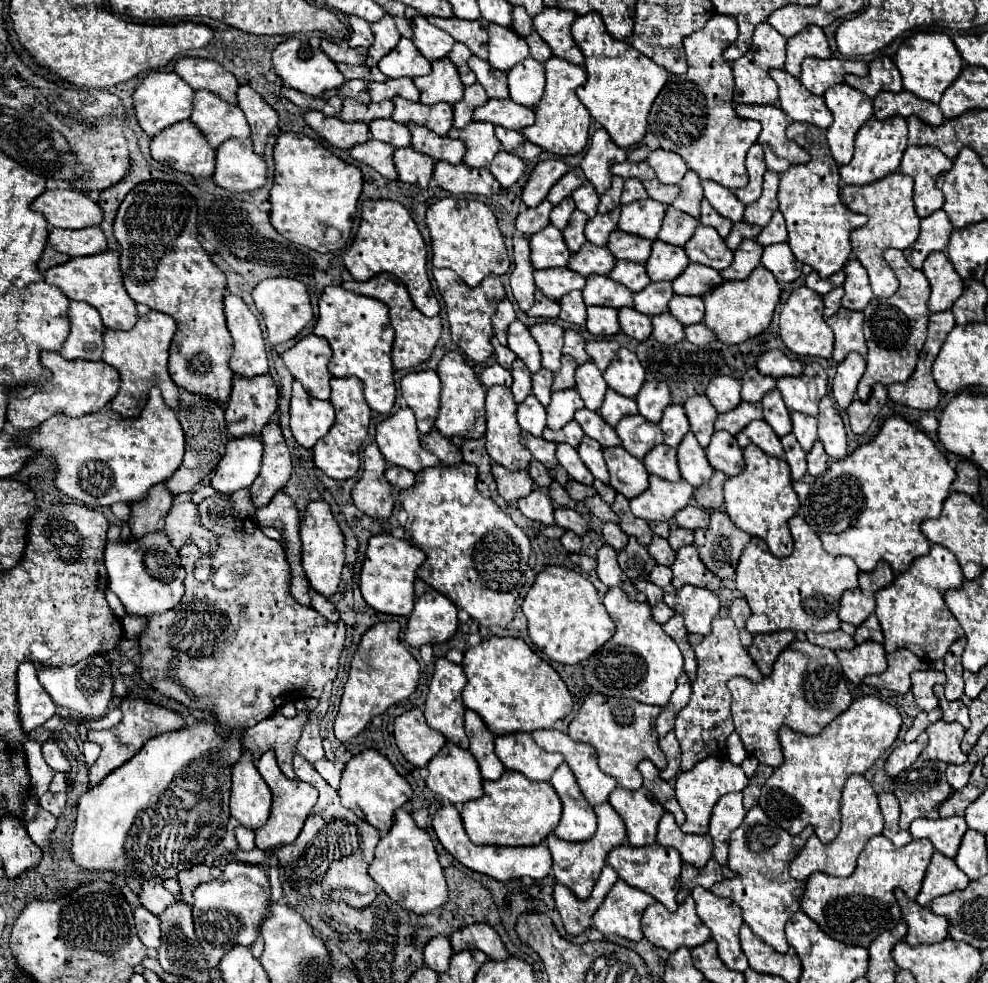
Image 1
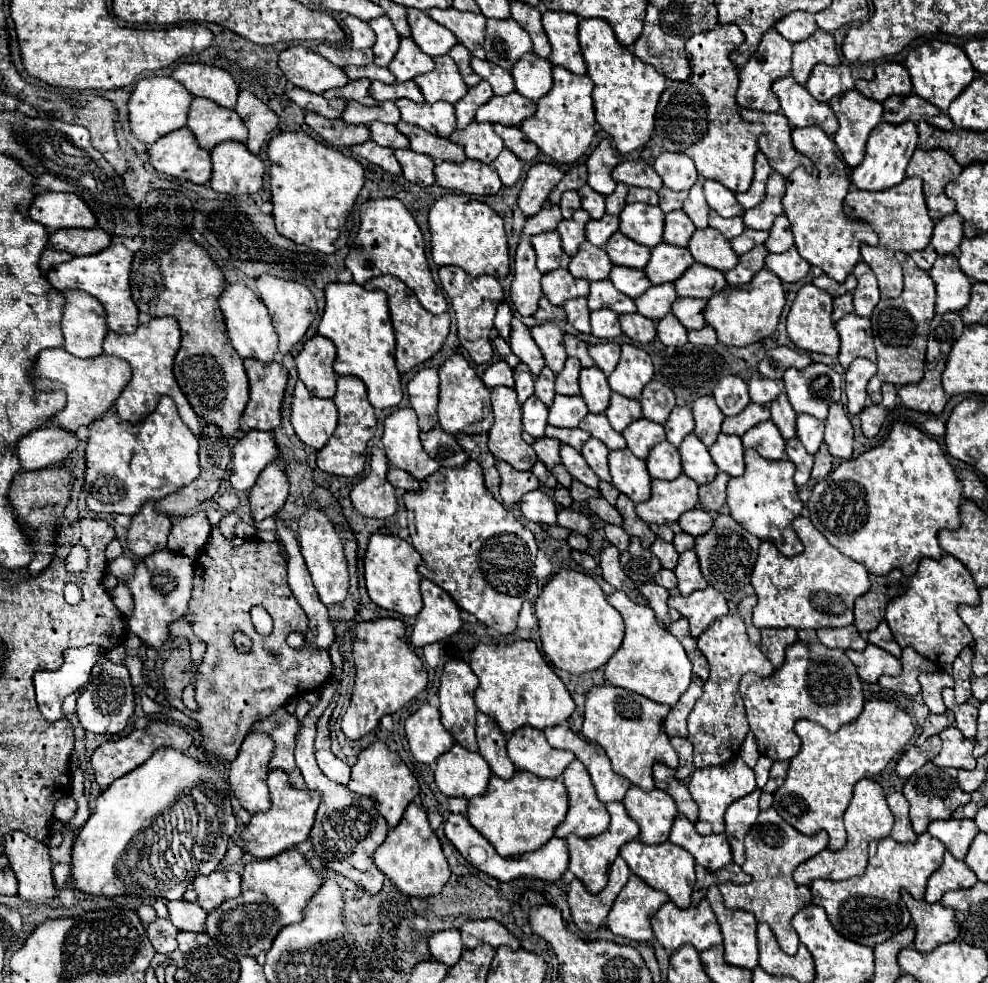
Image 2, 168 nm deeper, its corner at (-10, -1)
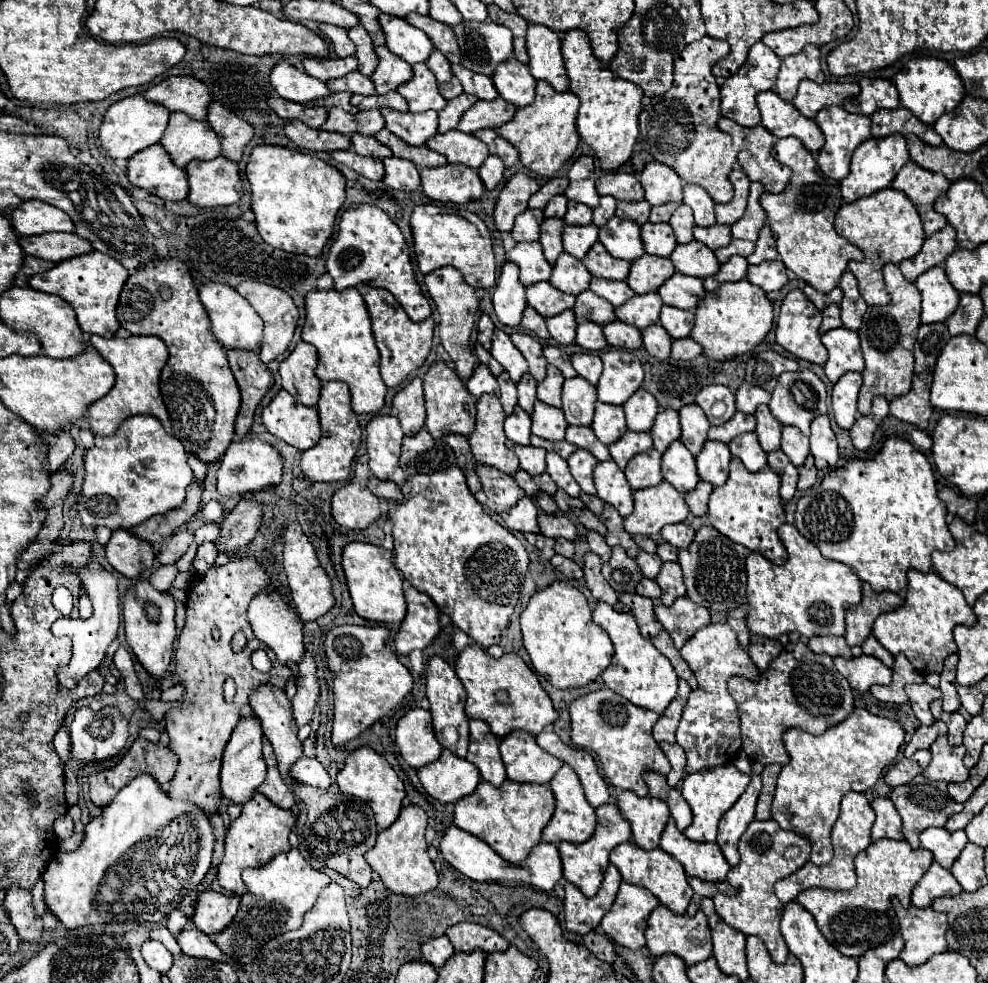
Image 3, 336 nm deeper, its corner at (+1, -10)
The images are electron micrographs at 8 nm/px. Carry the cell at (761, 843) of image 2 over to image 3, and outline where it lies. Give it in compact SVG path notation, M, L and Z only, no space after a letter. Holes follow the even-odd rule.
M753 820L739 840L739 854L741 854L739 866L731 868L731 872L727 874L727 882L735 886L739 892L735 896L725 896L725 894L713 896L715 910L729 926L735 926L739 932L747 936L749 934L759 936L765 942L771 958L777 964L783 964L789 954L787 944L779 930L785 904L775 896L773 886L777 880L793 874L809 860L811 844L803 836L781 830L773 820L765 820L765 822ZM789 848L793 848L793 856L789 856Z

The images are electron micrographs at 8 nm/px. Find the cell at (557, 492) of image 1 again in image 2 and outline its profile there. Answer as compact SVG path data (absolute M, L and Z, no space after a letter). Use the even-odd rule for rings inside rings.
M556 485L556 489L554 489L554 501L560 505L560 507L570 507L572 505L572 497L570 497L570 491L568 489L564 489L562 485Z

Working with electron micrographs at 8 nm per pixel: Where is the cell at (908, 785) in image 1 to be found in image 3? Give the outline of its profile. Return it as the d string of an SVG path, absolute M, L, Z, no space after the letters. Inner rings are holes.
M915 776L911 782L901 784L897 788L893 788L891 792L891 802L895 804L901 820L903 820L903 834L905 840L913 846L913 850L919 848L919 834L929 828L929 826L945 826L947 818L955 812L963 810L963 804L957 804L953 798L949 798L947 794L947 782L933 782L925 776Z

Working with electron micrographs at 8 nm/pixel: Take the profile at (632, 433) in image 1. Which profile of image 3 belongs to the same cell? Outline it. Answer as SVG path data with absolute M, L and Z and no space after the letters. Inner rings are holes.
M625 432L617 442L609 446L609 452L619 468L625 468L629 460L645 450L653 448L653 438L647 432Z

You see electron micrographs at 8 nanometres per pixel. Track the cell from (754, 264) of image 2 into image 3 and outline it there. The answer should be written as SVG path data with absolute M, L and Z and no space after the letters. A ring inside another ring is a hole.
M743 256L729 258L729 262L725 262L715 276L705 278L705 290L713 292L713 290L719 290L727 282L739 282L739 280L743 280L747 276L747 268L749 268L747 258L743 258Z

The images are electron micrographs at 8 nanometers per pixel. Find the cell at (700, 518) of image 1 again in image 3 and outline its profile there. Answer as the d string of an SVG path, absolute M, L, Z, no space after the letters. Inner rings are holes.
M685 522L669 524L669 526L665 526L661 530L661 536L663 536L665 542L673 544L675 548L687 548L693 542L693 538L695 538L695 530L689 524L685 524Z

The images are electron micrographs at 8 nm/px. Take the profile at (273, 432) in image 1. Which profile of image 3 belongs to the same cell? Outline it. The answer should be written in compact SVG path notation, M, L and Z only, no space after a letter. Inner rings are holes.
M241 498L239 504L225 516L221 522L221 538L217 540L219 552L237 552L241 546L247 546L263 520L263 506L255 498Z

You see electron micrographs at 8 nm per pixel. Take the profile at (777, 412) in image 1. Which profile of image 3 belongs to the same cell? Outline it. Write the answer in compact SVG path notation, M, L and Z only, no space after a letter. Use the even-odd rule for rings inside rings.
M761 404L755 412L757 418L757 430L755 434L759 436L759 444L765 452L773 452L779 450L781 446L781 424L779 420L771 414L767 404Z

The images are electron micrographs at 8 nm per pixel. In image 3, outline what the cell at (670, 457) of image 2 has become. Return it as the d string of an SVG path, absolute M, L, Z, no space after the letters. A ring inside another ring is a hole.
M651 448L651 450L635 456L627 466L627 480L633 490L657 486L659 482L663 482L661 452Z

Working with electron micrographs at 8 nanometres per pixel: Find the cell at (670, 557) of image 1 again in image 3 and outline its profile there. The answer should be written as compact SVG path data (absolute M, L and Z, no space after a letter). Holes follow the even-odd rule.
M643 550L639 552L639 556L635 560L637 560L643 576L647 576L647 578L655 578L659 574L661 566L663 566L663 562L661 562L661 558L657 554L647 554Z

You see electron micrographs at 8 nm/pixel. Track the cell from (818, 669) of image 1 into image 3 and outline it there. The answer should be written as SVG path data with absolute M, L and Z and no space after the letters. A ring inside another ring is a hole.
M787 644L783 652L769 664L757 682L741 676L729 678L729 692L739 708L743 750L749 760L761 764L789 762L783 732L789 728L803 728L813 734L823 734L831 726L841 724L853 712L853 690L849 682L835 670L833 658L815 654L807 644Z

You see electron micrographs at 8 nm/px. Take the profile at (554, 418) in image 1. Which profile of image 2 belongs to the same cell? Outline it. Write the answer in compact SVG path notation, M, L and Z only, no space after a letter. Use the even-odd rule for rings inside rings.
M556 395L552 407L548 409L548 425L554 427L578 427L578 423L586 417L588 409L584 401L568 395Z

